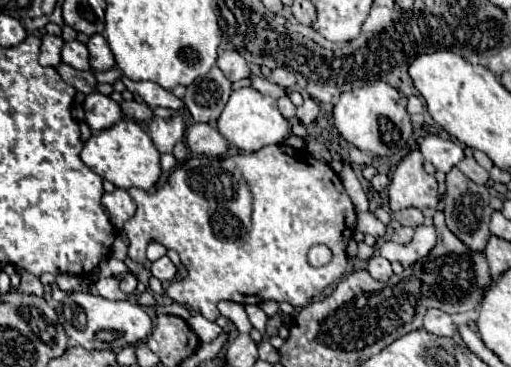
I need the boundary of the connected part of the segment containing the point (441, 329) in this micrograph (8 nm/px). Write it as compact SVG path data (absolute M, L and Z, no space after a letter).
M429 309L429 311L425 313L423 327L425 327L429 333L441 335L441 337L453 337L453 333L455 333L455 325L453 325L451 315L443 313L441 309Z

